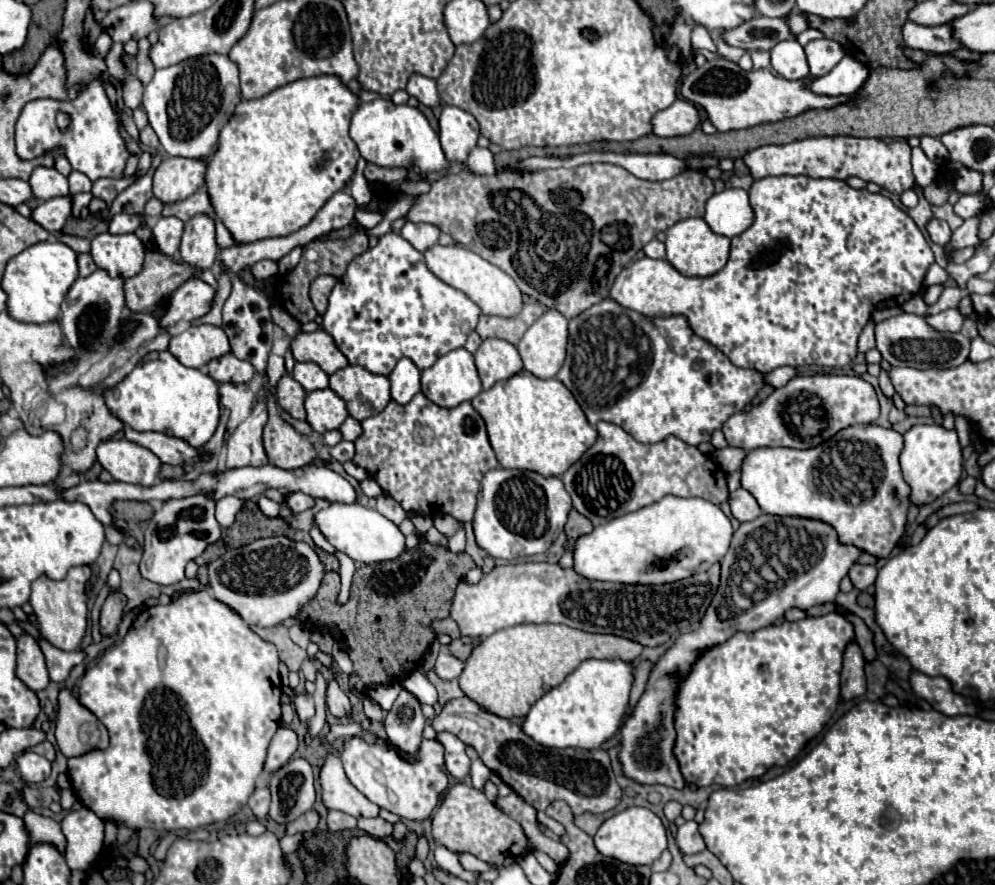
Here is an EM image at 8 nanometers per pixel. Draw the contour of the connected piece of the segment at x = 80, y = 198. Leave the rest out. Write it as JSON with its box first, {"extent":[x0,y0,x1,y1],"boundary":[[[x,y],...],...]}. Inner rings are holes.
{"extent":[72,193,93,218],"boundary":[[[78,193],[72,196],[72,216],[74,218],[80,218],[80,213],[83,207],[87,207],[91,199],[93,198],[92,193]]]}

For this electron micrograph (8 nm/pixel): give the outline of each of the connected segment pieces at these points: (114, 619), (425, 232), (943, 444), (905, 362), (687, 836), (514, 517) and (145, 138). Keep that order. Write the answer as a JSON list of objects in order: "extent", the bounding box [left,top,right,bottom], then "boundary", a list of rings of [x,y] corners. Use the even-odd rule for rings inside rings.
[{"extent":[100,592,126,634],"boundary":[[[122,592],[110,594],[100,610],[100,632],[102,634],[114,634],[120,620],[122,620],[122,610],[126,606],[126,596]]]},{"extent":[402,224,438,252],"boundary":[[[404,224],[402,238],[406,238],[418,252],[424,252],[432,248],[438,242],[438,228],[432,224]]]},{"extent":[900,424,964,506],"boundary":[[[942,424],[912,426],[904,434],[904,450],[900,454],[900,466],[902,466],[904,480],[912,488],[912,496],[910,496],[912,504],[920,506],[942,496],[946,490],[958,484],[964,470],[964,456],[962,456],[962,446],[956,428],[948,430]]]},{"extent":[876,314,970,370],"boundary":[[[900,314],[876,324],[876,348],[892,366],[910,366],[916,370],[948,370],[964,364],[970,354],[970,338],[960,332],[938,332],[924,316]]]},{"extent":[676,820,706,854],"boundary":[[[694,820],[684,822],[676,832],[676,846],[682,854],[698,854],[706,850],[706,844],[698,832],[698,824]]]},{"extent":[474,468,572,560],"boundary":[[[494,468],[484,474],[482,490],[478,494],[478,508],[474,516],[474,534],[480,548],[496,560],[514,560],[546,552],[556,532],[562,532],[572,500],[556,476],[542,476],[530,470]]]},{"extent":[140,124,160,148],"boundary":[[[150,124],[140,132],[140,142],[142,142],[144,146],[150,146],[150,148],[160,148],[158,136],[156,136],[156,132],[152,130],[152,126],[150,126]]]}]

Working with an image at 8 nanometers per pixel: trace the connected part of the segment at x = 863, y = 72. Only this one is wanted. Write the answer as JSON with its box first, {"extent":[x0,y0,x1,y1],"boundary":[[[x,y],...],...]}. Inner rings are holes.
{"extent":[812,56,870,96],"boundary":[[[844,56],[832,72],[828,72],[826,76],[816,78],[812,82],[812,90],[826,94],[826,96],[854,94],[868,80],[868,72],[870,70],[862,62],[858,62],[856,58]]]}

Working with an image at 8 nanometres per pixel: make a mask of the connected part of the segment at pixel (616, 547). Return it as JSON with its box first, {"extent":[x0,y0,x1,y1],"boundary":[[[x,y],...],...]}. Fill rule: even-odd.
{"extent":[574,496,732,586],"boundary":[[[664,496],[656,504],[618,516],[616,520],[596,526],[590,534],[580,536],[574,542],[574,570],[588,580],[600,580],[600,582],[646,584],[646,586],[670,584],[670,582],[684,580],[696,572],[704,572],[712,564],[720,562],[724,558],[724,552],[728,552],[730,538],[732,538],[732,524],[716,504],[704,498]]]}

